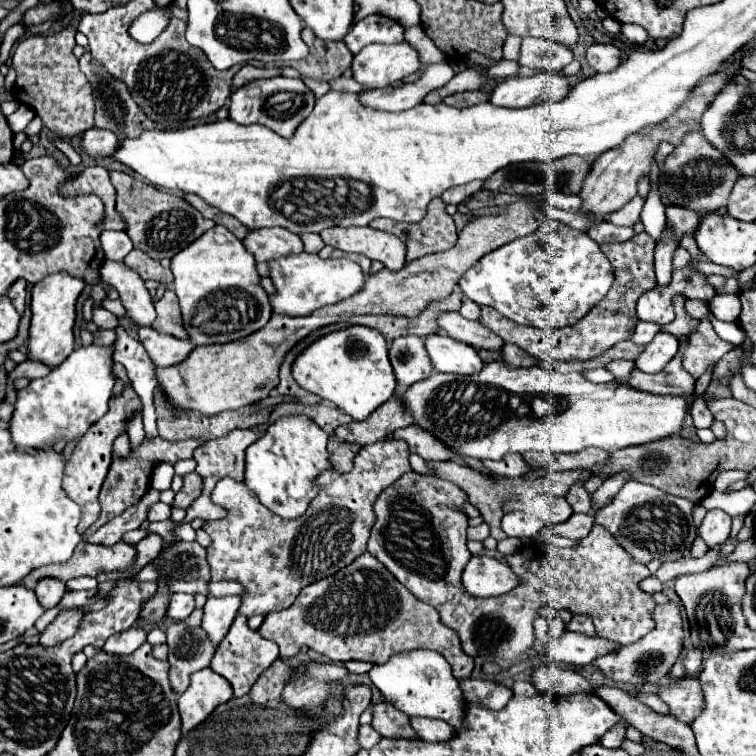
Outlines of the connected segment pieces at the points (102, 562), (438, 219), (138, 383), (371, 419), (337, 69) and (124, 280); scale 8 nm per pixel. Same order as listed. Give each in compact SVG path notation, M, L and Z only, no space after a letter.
M124 540L116 542L114 546L80 542L70 560L66 560L64 564L48 564L48 566L32 570L32 574L24 578L24 586L34 588L36 582L44 576L52 576L66 582L78 576L98 576L98 574L108 574L114 570L126 572L132 568L136 554L138 554L136 546L126 544Z
M434 198L428 204L428 212L422 222L408 224L394 222L390 218L376 218L370 222L370 226L396 234L408 248L408 262L426 254L444 252L458 240L456 224L446 212L446 204L442 198Z
M122 326L116 328L116 342L114 342L114 362L124 364L124 368L128 370L128 378L136 390L136 394L140 394L142 402L144 402L144 434L148 440L156 438L156 412L154 412L154 390L158 386L154 370L156 366L152 364L152 360L148 358L146 350L140 346L140 342L136 338L132 338Z
M394 396L388 402L384 402L376 412L372 412L366 420L338 426L334 430L334 438L340 442L348 442L364 448L372 442L388 438L392 430L404 428L410 424L412 424L412 416L404 410L400 398Z
M304 28L304 42L310 48L310 54L304 60L292 62L304 78L318 78L320 82L330 82L332 78L342 76L350 68L352 52L344 42L324 42L312 34L310 28Z
M106 260L100 268L100 278L120 292L120 300L130 320L134 320L138 326L152 328L156 320L156 310L144 286L144 280L134 270L128 270L122 262Z

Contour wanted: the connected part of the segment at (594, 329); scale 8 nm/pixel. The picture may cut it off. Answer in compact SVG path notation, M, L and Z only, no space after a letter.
M640 232L626 242L600 246L616 270L616 282L614 282L612 290L608 292L608 296L604 296L602 302L598 302L580 322L576 322L576 326L564 326L564 328L556 328L556 330L540 330L540 328L532 328L532 326L520 326L508 318L504 318L502 314L496 314L496 310L492 310L488 306L482 306L480 322L486 328L490 328L494 334L498 334L504 342L512 342L512 344L520 346L522 350L526 350L528 354L532 354L538 360L570 362L570 360L596 358L602 352L606 352L610 346L614 346L622 340L628 340L632 336L636 322L638 322L636 302L646 290L656 286L656 272L652 266L654 246L656 246L656 240L646 232Z

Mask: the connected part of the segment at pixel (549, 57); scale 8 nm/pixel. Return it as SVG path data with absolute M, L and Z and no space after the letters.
M524 38L518 56L520 66L546 72L562 72L562 68L572 60L572 48L564 44L554 44L546 38Z

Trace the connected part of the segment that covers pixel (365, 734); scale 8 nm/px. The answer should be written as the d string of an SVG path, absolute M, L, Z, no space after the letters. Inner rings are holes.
M364 724L358 728L358 744L362 748L372 748L378 742L380 734L376 734L376 730L372 730L370 724Z

